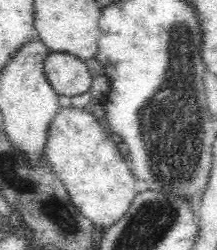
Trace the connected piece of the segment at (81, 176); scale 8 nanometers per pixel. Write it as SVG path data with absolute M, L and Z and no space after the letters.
M71 105L64 106L52 116L52 121L48 125L46 143L44 143L45 159L62 181L75 208L92 220L93 225L102 227L114 225L126 214L137 193L132 167L126 165L123 155L118 151L115 142L110 139L108 132L106 126L98 123L98 119L90 111L86 111L84 108L78 109L78 107Z

